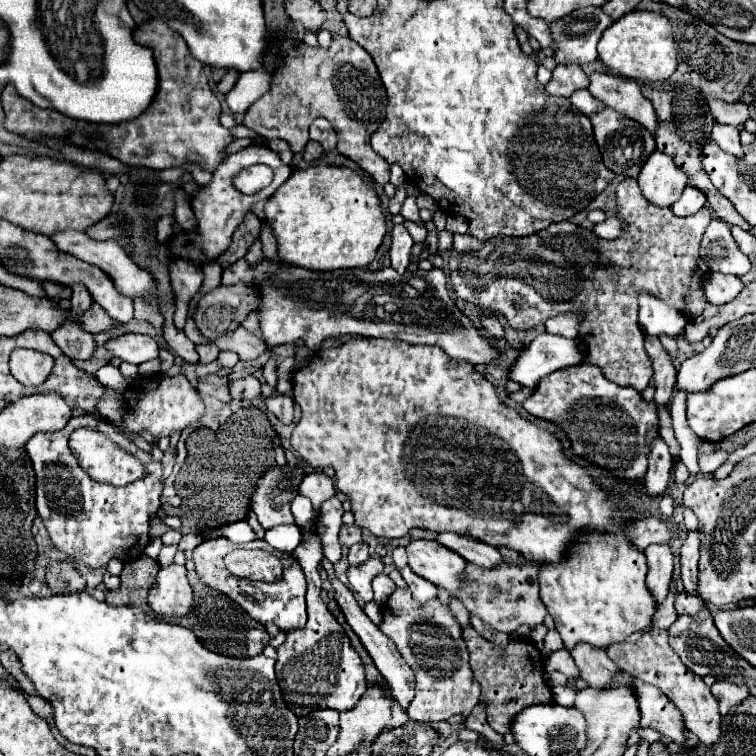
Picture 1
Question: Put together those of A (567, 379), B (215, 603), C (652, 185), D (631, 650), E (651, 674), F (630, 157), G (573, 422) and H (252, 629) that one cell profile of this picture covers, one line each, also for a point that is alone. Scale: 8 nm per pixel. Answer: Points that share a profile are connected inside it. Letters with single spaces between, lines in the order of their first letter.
A G
B H
C
D E
F

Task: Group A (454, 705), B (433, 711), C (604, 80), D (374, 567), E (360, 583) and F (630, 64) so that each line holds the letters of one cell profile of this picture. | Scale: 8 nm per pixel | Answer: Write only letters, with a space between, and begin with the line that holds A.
A B
C
D E
F

